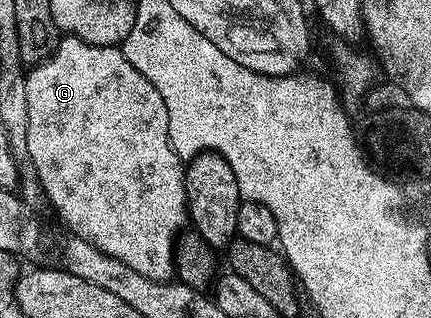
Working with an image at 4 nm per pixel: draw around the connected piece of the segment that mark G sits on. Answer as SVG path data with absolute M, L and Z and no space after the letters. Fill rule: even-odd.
M64 36L59 46L52 51L50 57L46 57L41 64L34 66L27 73L25 83L25 99L29 101L29 129L27 131L27 157L30 168L35 170L35 176L39 179L39 187L42 196L51 200L53 208L59 212L59 217L71 228L70 232L76 237L93 243L105 255L113 255L113 259L121 259L137 271L137 275L145 275L145 279L154 281L172 280L175 272L175 242L180 233L188 224L187 216L187 192L183 182L185 172L184 162L173 151L169 139L169 111L165 111L165 99L129 59L125 59L122 48L113 45L94 45L85 43L76 37Z

